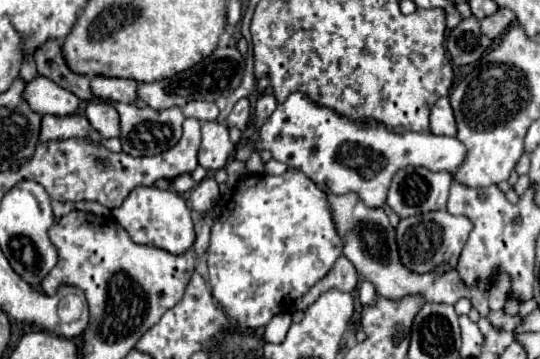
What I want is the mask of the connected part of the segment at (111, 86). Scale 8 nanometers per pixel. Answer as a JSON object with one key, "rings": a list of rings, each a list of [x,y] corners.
{"rings":[[[92,76],[90,78],[90,90],[92,96],[98,100],[110,100],[110,102],[134,102],[136,100],[136,80],[124,80],[124,78],[110,78],[110,76]]]}

